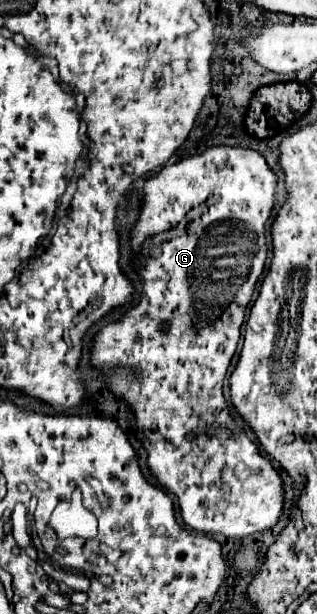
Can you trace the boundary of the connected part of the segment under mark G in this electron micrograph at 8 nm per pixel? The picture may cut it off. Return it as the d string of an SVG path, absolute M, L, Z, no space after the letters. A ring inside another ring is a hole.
M217 145L217 147L209 147L207 151L199 153L199 155L191 155L187 159L181 159L173 165L163 167L163 171L159 171L157 175L149 177L143 181L141 187L141 197L143 197L143 205L141 205L141 213L139 219L135 221L131 233L129 233L129 247L139 251L139 265L137 265L137 277L141 281L141 299L135 305L129 305L127 311L113 323L109 323L107 327L103 327L101 331L95 333L95 337L91 339L89 351L91 351L91 365L93 369L97 369L103 375L103 383L107 387L107 391L111 391L115 397L123 399L127 403L127 407L131 409L131 413L135 415L137 427L145 433L151 433L151 443L143 443L145 451L147 451L147 467L149 473L171 493L177 495L179 501L179 509L181 509L181 517L183 521L199 531L199 533L221 533L227 539L241 539L241 537L249 537L257 531L265 531L271 529L281 513L281 505L283 505L283 483L279 473L273 469L273 465L261 455L257 453L257 445L253 441L249 441L249 437L245 433L241 433L241 429L237 427L237 423L231 419L231 411L229 405L223 397L223 379L227 373L227 367L235 355L237 343L239 343L239 329L241 323L245 319L245 309L247 303L251 301L253 289L257 279L263 273L265 267L265 259L267 259L267 245L265 245L265 229L267 229L267 219L271 215L271 207L273 207L273 193L275 193L275 173L269 169L269 165L265 163L263 155L259 155L255 149L247 149L247 147L225 147L225 145ZM195 207L201 207L201 215L195 219L189 219L183 233L181 235L173 235L169 237L169 231L181 223L181 219ZM159 445L173 445L175 449L163 449Z

